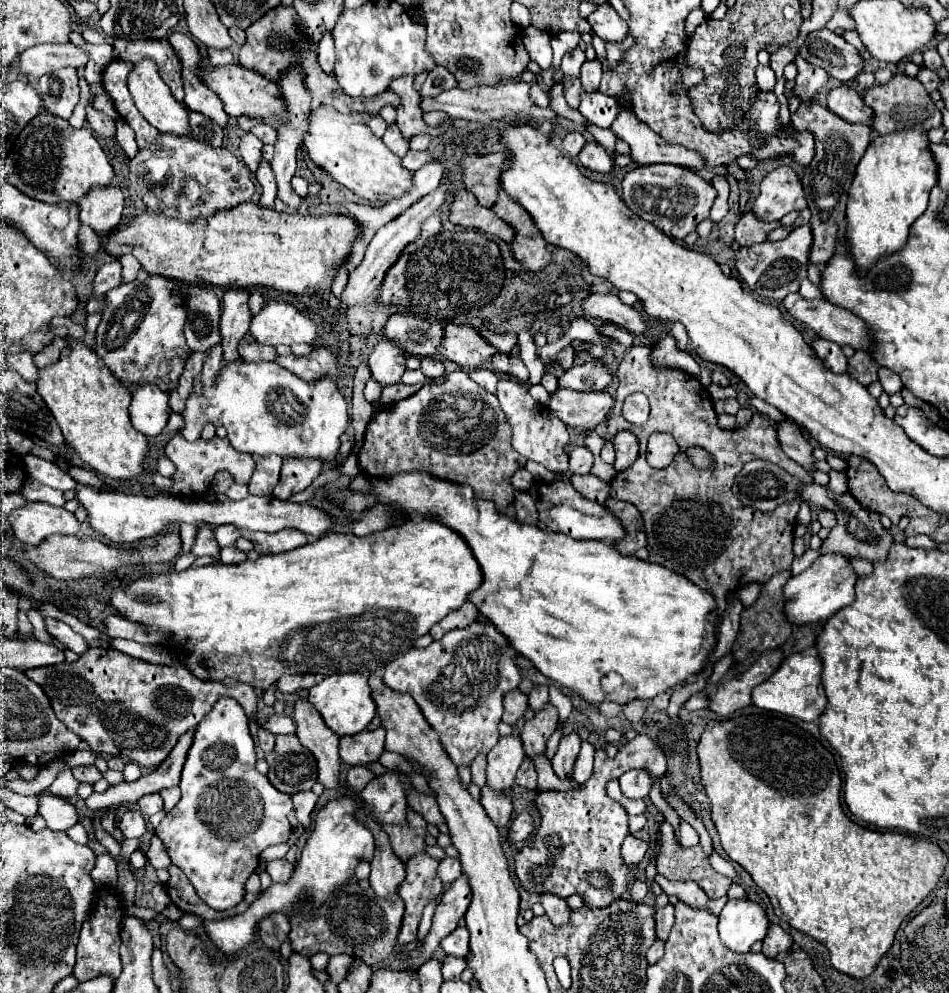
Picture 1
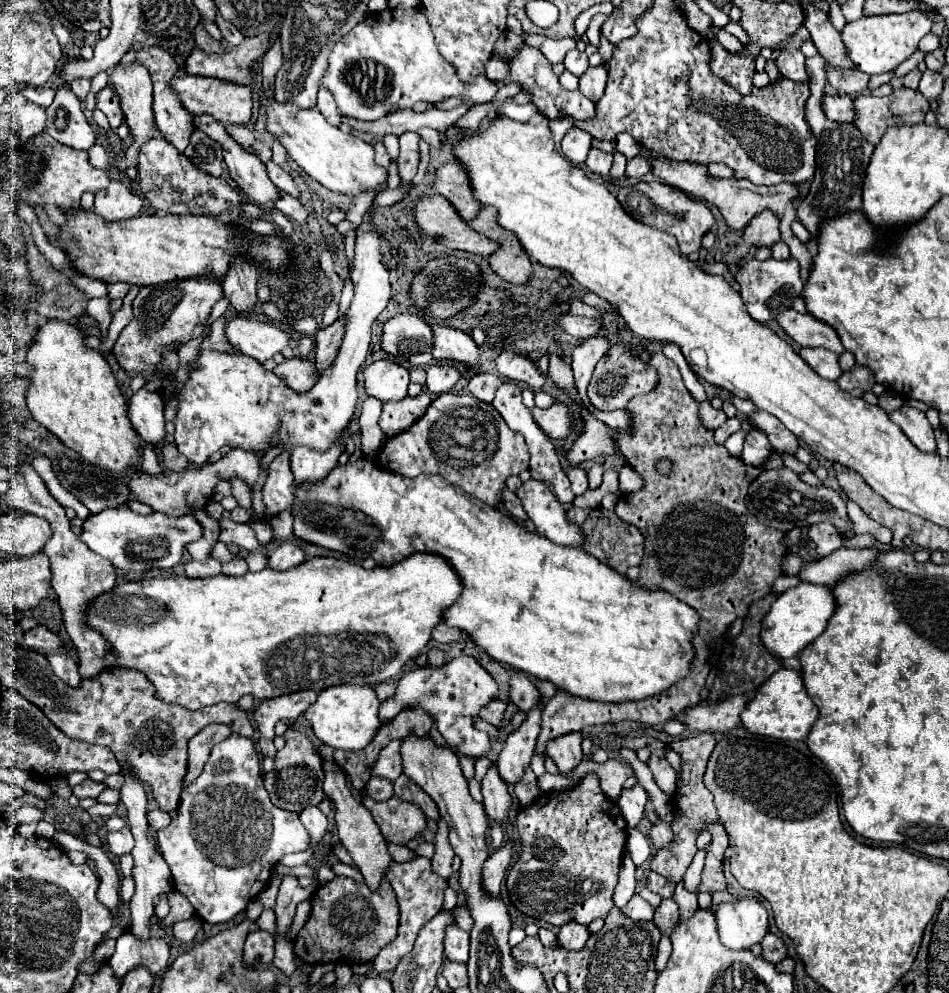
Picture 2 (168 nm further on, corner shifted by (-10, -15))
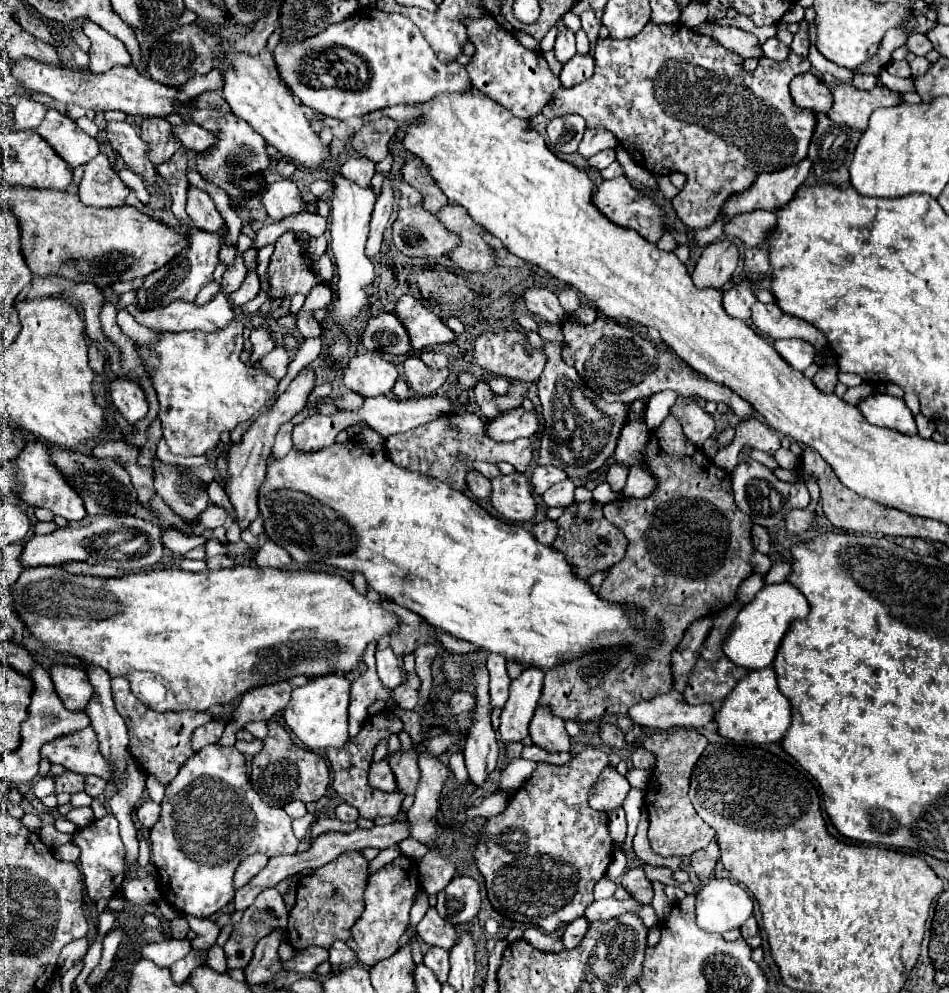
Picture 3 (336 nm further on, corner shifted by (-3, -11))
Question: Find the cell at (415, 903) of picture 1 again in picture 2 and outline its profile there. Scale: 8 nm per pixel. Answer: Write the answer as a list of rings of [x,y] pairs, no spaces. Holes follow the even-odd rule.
[[[413,858],[407,862],[393,862],[387,868],[387,880],[393,886],[393,892],[397,896],[397,904],[399,904],[399,928],[397,928],[397,938],[387,944],[387,948],[383,948],[377,958],[375,958],[375,972],[393,972],[395,964],[399,964],[399,960],[409,954],[413,950],[413,944],[417,940],[419,930],[443,908],[443,890],[447,888],[447,880],[443,880],[441,876],[437,876],[431,870],[431,862],[429,858]]]

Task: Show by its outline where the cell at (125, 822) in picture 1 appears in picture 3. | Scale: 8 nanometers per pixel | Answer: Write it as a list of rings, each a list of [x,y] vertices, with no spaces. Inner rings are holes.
[[[106,814],[102,820],[94,820],[86,828],[74,832],[74,844],[80,848],[80,870],[84,876],[86,892],[90,900],[122,896],[122,882],[130,876],[130,868],[124,864],[124,844],[118,832],[118,820]]]

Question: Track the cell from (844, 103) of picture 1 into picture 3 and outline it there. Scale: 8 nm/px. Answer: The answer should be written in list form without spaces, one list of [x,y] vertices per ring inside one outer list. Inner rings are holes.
[[[812,72],[800,74],[790,82],[792,98],[800,108],[810,108],[814,112],[826,112],[832,104],[832,92],[830,88],[818,80]]]

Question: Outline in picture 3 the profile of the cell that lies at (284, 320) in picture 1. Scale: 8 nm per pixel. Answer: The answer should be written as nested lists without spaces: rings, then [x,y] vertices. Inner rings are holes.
[[[218,292],[206,306],[194,306],[190,302],[172,302],[166,308],[144,312],[136,304],[128,306],[128,312],[142,324],[158,332],[184,332],[184,330],[202,330],[218,332],[236,320],[228,296]]]

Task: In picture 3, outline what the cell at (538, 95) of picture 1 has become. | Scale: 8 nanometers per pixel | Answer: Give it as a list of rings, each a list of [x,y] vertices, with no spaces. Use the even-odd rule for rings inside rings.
[[[362,8],[360,12],[356,12],[356,16],[340,24],[332,24],[318,36],[304,42],[292,42],[290,46],[284,46],[280,42],[274,50],[274,62],[282,80],[290,86],[290,90],[300,98],[302,104],[338,120],[348,120],[394,104],[422,104],[444,92],[452,94],[472,90],[466,68],[458,62],[442,64],[432,52],[430,44],[424,40],[420,28],[416,28],[416,24],[408,20],[408,16],[382,12],[378,8]],[[336,48],[344,48],[348,54],[330,54],[330,50]]]

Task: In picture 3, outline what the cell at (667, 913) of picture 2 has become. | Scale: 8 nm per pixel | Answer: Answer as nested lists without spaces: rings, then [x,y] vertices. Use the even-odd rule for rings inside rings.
[[[684,728],[684,730],[670,730],[670,732],[656,732],[648,738],[642,740],[642,746],[650,750],[658,764],[650,774],[650,782],[646,788],[646,810],[650,816],[650,828],[648,828],[648,840],[650,848],[664,856],[686,856],[692,854],[714,838],[714,830],[696,816],[696,810],[688,798],[688,784],[690,784],[690,774],[694,764],[698,762],[700,754],[704,752],[708,740],[694,728]]]

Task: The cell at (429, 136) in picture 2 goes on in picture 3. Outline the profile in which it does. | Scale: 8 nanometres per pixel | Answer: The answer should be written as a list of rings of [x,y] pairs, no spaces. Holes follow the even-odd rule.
[[[382,116],[380,120],[370,122],[360,132],[356,132],[352,138],[352,146],[362,156],[374,162],[382,162],[388,154],[388,140],[398,130],[400,130],[400,124],[396,120],[392,120],[390,116]]]

